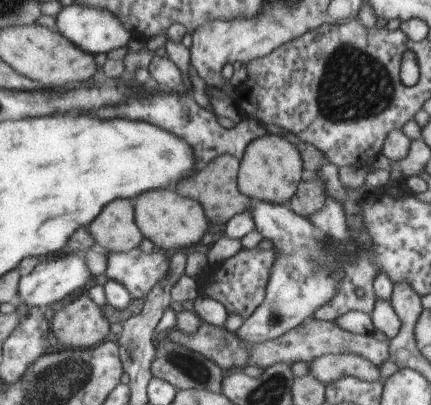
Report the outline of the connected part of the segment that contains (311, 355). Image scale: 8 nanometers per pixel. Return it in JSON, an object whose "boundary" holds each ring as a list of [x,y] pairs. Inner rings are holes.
{"boundary":[[[200,318],[200,326],[196,333],[187,334],[172,328],[165,333],[168,341],[192,350],[218,365],[224,373],[253,366],[255,371],[262,372],[276,363],[293,365],[295,362],[311,363],[315,358],[327,354],[352,353],[364,357],[376,366],[380,366],[389,358],[389,342],[378,341],[373,333],[356,334],[344,330],[336,321],[324,321],[316,318],[306,319],[300,326],[279,337],[261,343],[245,343],[236,332],[231,332],[223,326],[212,325]]]}

